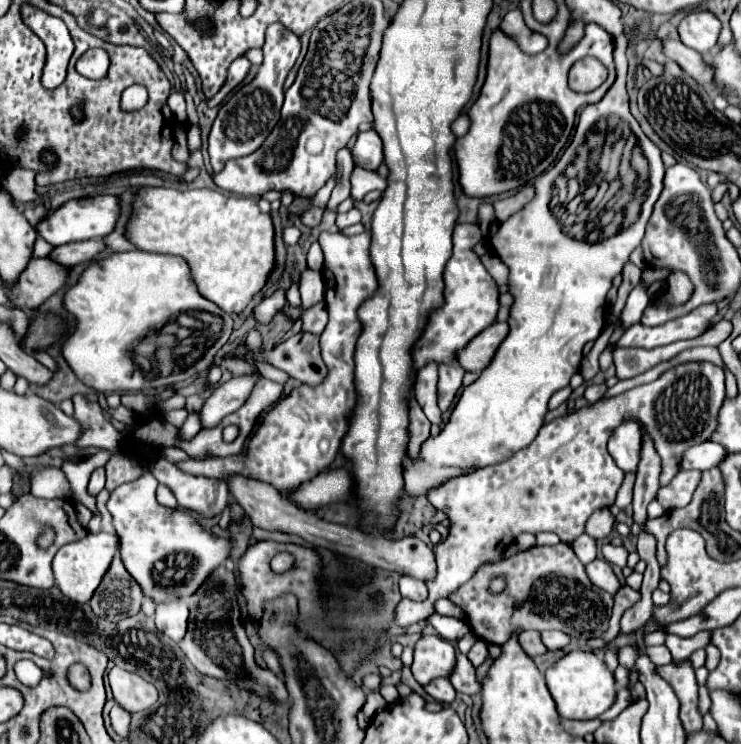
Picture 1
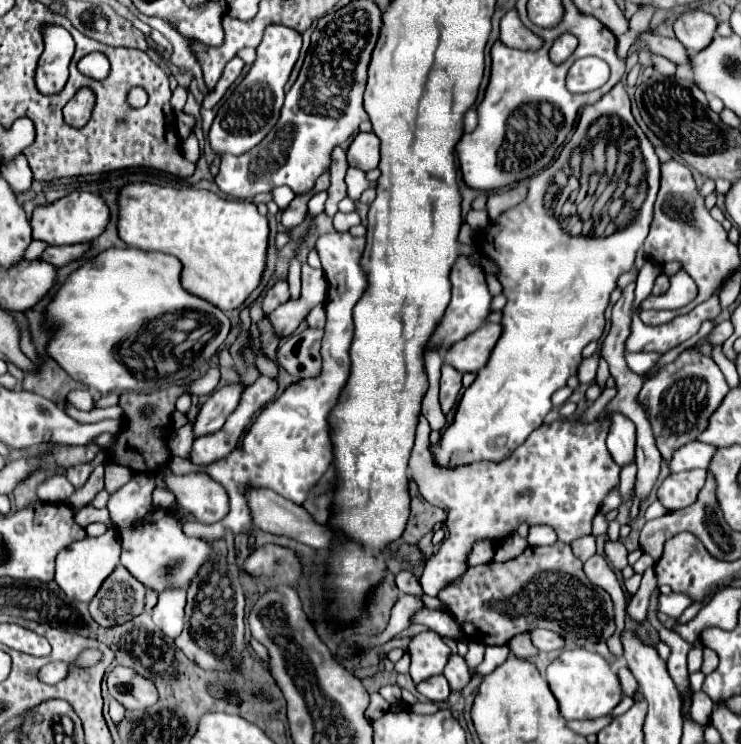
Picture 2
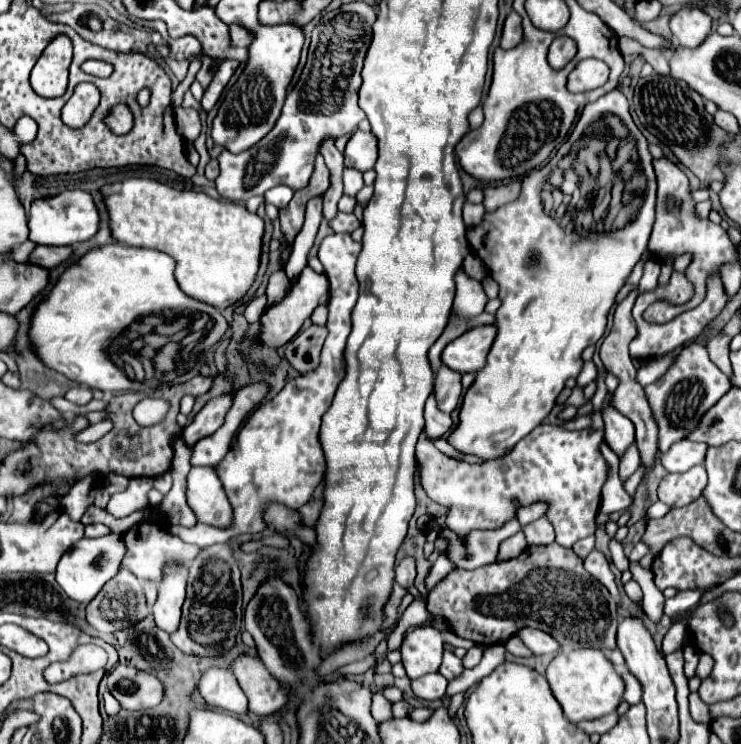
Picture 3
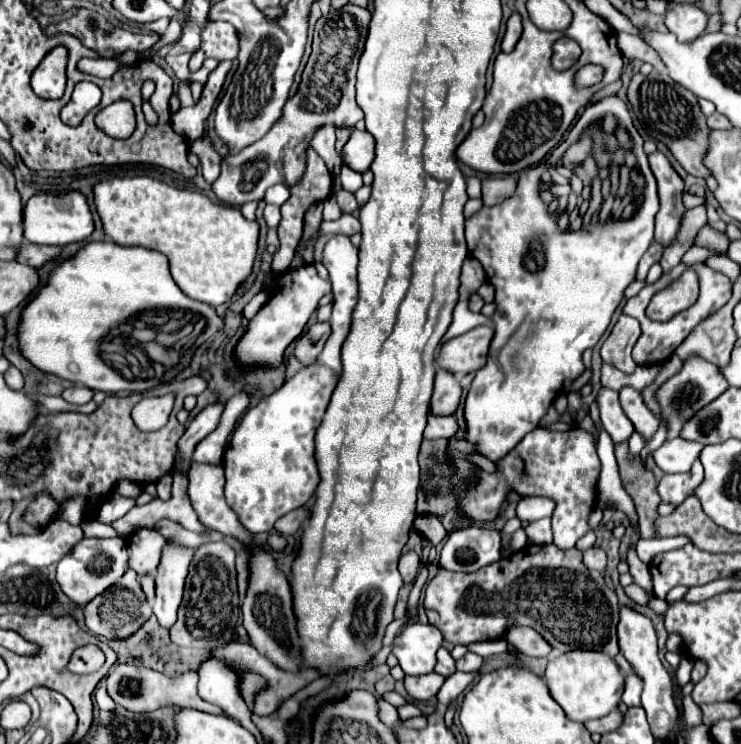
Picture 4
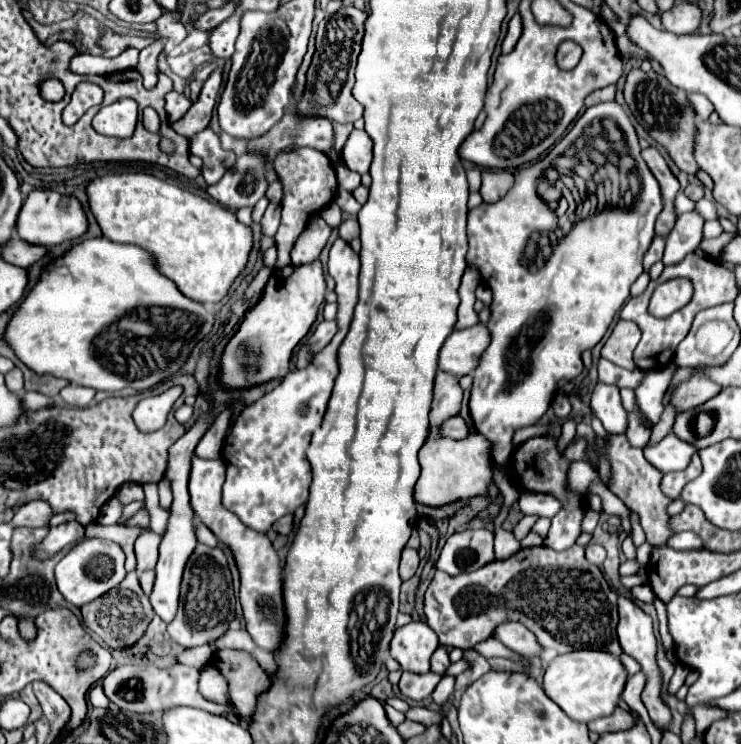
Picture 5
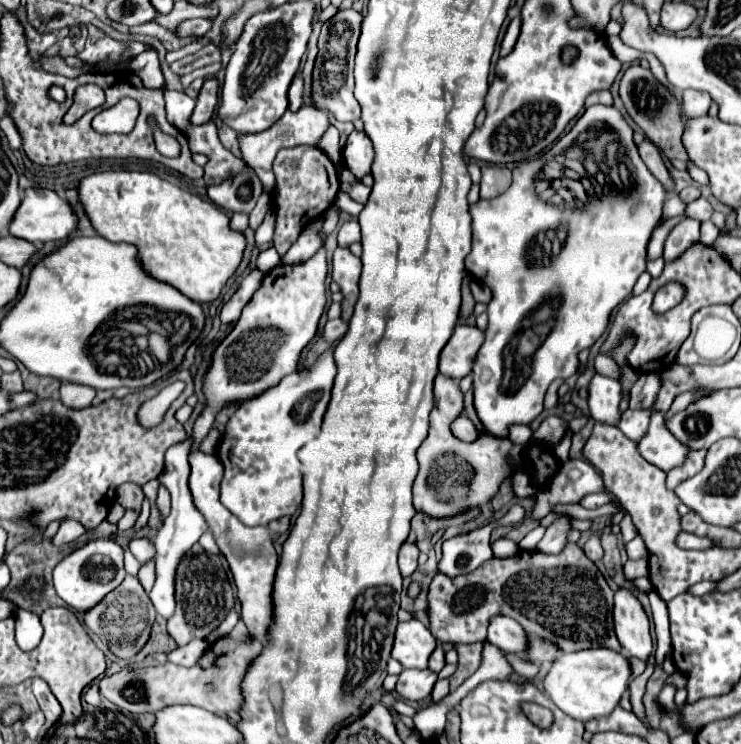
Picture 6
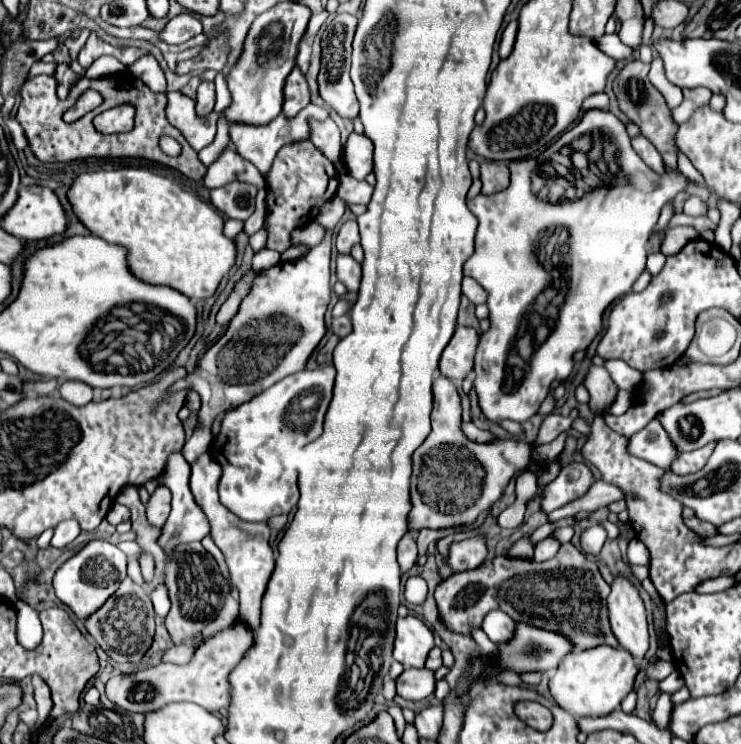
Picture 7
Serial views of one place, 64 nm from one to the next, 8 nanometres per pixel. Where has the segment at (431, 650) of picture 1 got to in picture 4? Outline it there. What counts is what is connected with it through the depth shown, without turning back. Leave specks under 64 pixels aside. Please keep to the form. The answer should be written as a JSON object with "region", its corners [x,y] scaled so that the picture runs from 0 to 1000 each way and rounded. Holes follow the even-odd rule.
{"region":[[[559,836],[540,849],[532,868],[532,882],[551,909],[580,906],[588,895],[588,876],[596,863],[599,855],[594,855],[591,844]]]}

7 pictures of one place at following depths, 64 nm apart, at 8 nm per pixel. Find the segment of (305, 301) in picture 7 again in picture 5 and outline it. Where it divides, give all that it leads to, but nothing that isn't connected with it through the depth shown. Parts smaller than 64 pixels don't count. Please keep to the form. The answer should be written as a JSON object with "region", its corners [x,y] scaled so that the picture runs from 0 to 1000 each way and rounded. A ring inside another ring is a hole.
{"region":[[[429,349],[410,358],[386,358],[370,363],[351,406],[340,414],[340,419],[332,419],[324,444],[313,452],[300,476],[300,519],[335,522],[375,505],[386,505],[394,470],[426,430],[437,398],[440,376],[437,360]]]}

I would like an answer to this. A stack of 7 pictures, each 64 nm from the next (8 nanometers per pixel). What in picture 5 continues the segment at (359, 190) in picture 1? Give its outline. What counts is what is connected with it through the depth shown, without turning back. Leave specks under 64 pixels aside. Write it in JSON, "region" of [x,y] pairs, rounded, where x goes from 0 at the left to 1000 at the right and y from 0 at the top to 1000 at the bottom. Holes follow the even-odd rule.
{"region":[[[459,220],[453,226],[453,239],[456,239],[456,250],[464,253],[464,255],[470,255],[470,258],[478,258],[486,250],[486,234],[475,231],[464,220]]]}

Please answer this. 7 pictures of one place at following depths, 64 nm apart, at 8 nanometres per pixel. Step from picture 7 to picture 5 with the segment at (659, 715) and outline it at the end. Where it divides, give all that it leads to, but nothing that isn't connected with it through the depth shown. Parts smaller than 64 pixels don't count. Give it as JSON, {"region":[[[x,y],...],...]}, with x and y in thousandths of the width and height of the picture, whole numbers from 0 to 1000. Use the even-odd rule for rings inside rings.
{"region":[[[915,890],[915,892],[912,892],[912,903],[910,903],[910,909],[907,909],[904,919],[901,919],[901,930],[907,930],[907,933],[910,933],[910,930],[923,919],[923,914],[926,914],[928,903],[931,903],[931,898],[923,898],[923,895]]]}

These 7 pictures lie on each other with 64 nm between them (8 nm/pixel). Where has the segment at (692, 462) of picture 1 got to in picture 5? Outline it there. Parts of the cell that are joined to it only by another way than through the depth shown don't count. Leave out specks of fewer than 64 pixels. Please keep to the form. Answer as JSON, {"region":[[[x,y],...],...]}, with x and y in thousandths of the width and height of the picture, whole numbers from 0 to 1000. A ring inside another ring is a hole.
{"region":[[[901,583],[891,597],[885,599],[872,599],[869,602],[869,613],[872,618],[888,629],[893,637],[901,637],[901,634],[912,634],[912,632],[923,632],[934,613],[939,610],[942,605],[928,597],[928,594],[920,594],[912,583]]]}

